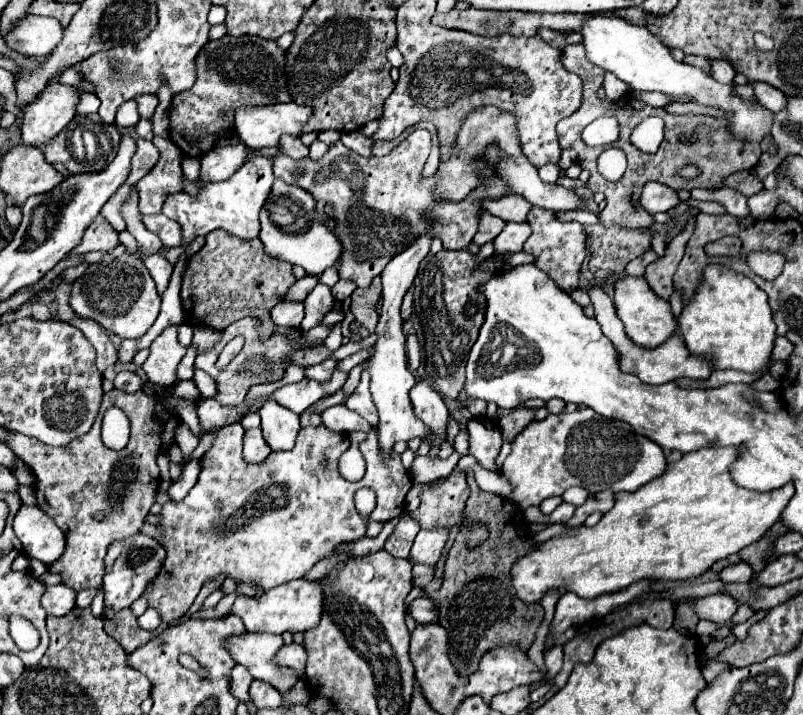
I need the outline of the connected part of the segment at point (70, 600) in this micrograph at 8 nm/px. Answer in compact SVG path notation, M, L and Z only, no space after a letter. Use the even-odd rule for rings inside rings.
M56 584L56 586L48 586L40 604L46 610L48 616L64 616L70 610L74 610L74 602L76 602L76 590L64 586L64 584Z

